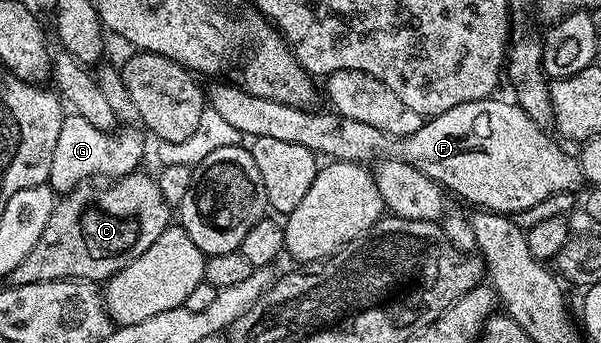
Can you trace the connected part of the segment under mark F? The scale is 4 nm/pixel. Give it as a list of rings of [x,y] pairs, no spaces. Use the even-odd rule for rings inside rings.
[[[218,84],[211,88],[209,87],[207,93],[207,101],[209,107],[218,113],[218,116],[221,116],[229,124],[233,125],[234,128],[237,128],[242,136],[248,138],[261,138],[262,136],[275,137],[277,140],[289,141],[291,143],[302,144],[303,147],[310,148],[312,151],[316,152],[319,155],[334,159],[335,161],[343,162],[359,162],[361,164],[366,164],[369,162],[374,162],[377,160],[388,161],[390,159],[396,159],[402,163],[408,163],[412,167],[416,168],[418,171],[421,171],[424,175],[430,176],[431,179],[434,179],[435,182],[439,183],[443,189],[446,189],[449,193],[450,191],[454,192],[456,195],[464,198],[466,201],[476,204],[478,208],[491,210],[492,213],[501,213],[505,216],[515,216],[522,211],[525,211],[526,208],[532,208],[541,200],[546,200],[547,196],[552,194],[565,194],[565,193],[577,193],[579,187],[583,187],[584,174],[581,172],[581,166],[579,159],[572,153],[568,154],[564,149],[560,148],[554,141],[550,140],[546,133],[547,131],[543,130],[543,127],[537,125],[536,122],[530,120],[530,116],[526,115],[526,112],[521,109],[515,101],[508,100],[498,100],[499,97],[493,96],[491,98],[483,98],[478,101],[467,101],[466,104],[458,104],[455,108],[450,108],[449,111],[433,115],[429,117],[419,128],[418,132],[414,132],[410,137],[396,137],[394,138],[392,134],[384,133],[378,128],[373,128],[368,124],[362,124],[360,121],[350,120],[349,118],[343,118],[335,112],[326,110],[324,114],[312,114],[313,111],[304,109],[303,107],[292,106],[288,104],[282,104],[280,101],[266,100],[264,97],[256,97],[253,94],[248,94],[244,91],[243,87],[233,84],[230,86],[228,84]]]

